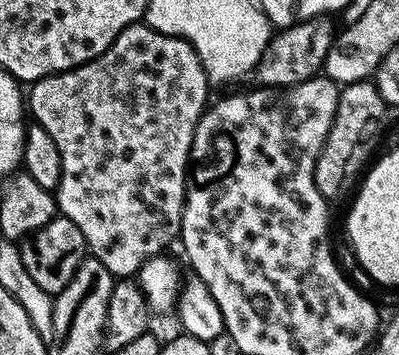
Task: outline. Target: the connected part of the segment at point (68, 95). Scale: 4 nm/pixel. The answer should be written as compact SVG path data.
M141 21L131 23L97 59L92 59L81 67L38 79L31 84L29 91L32 92L27 92L26 107L31 118L40 123L46 129L46 133L50 133L50 137L54 137L54 145L58 145L58 153L62 153L60 184L54 192L59 214L69 218L75 225L78 225L79 229L82 229L82 235L87 241L91 256L102 261L115 278L135 276L146 260L156 254L161 254L166 249L164 247L180 234L180 222L184 212L184 189L190 170L190 156L194 151L196 127L210 103L208 87L210 88L208 74L205 73L204 66L200 63L198 53L186 40L176 35L158 33L153 27L148 26L147 22Z

